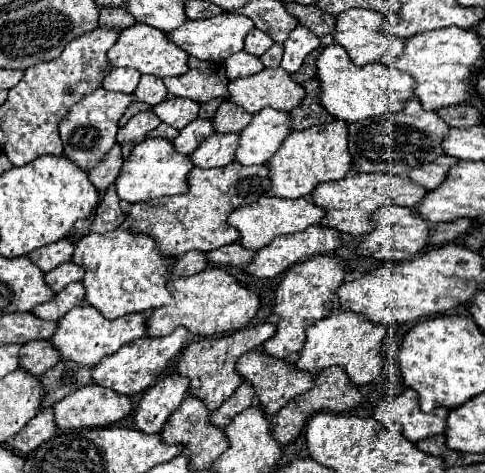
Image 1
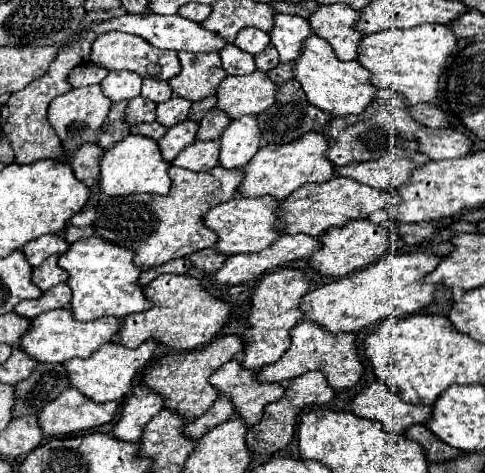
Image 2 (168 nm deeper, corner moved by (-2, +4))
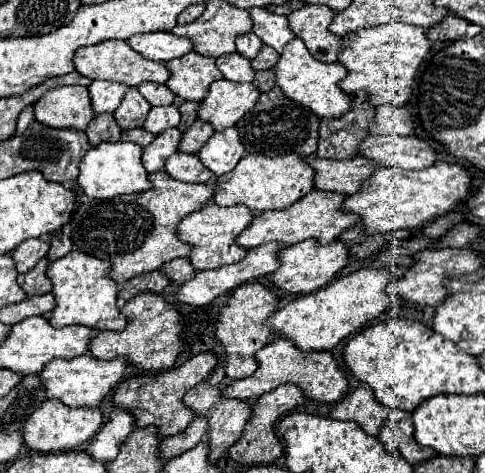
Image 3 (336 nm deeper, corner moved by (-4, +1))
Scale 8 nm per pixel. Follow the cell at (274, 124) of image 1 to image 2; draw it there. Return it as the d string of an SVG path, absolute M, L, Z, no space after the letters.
M245 115L231 121L219 139L219 165L225 169L241 169L259 149L261 137L255 117Z

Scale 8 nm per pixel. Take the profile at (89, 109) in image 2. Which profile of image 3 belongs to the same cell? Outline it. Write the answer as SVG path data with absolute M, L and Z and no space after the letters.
M59 86L45 92L35 104L37 122L51 128L85 130L95 118L85 86Z

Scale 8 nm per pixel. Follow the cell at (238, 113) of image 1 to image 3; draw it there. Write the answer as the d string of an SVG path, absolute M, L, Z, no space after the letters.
M195 120L195 124L183 134L179 150L181 152L193 152L193 154L197 154L199 148L205 146L205 142L209 140L209 136L213 136L213 134L215 134L215 130L213 130L213 126L209 126L209 122Z

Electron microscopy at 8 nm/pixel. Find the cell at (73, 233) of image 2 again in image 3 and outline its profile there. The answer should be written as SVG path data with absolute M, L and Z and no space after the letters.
M57 234L51 238L51 250L47 254L49 260L57 260L67 256L73 250L73 240L67 234Z

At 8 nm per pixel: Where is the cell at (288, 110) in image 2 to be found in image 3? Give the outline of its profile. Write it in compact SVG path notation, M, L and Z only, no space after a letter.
M279 88L261 94L255 108L249 114L245 114L235 128L239 130L247 152L253 154L273 156L295 152L301 156L309 156L317 150L319 118L313 116L313 112L309 112L307 108L301 108L301 104L293 104L287 96L283 96Z

